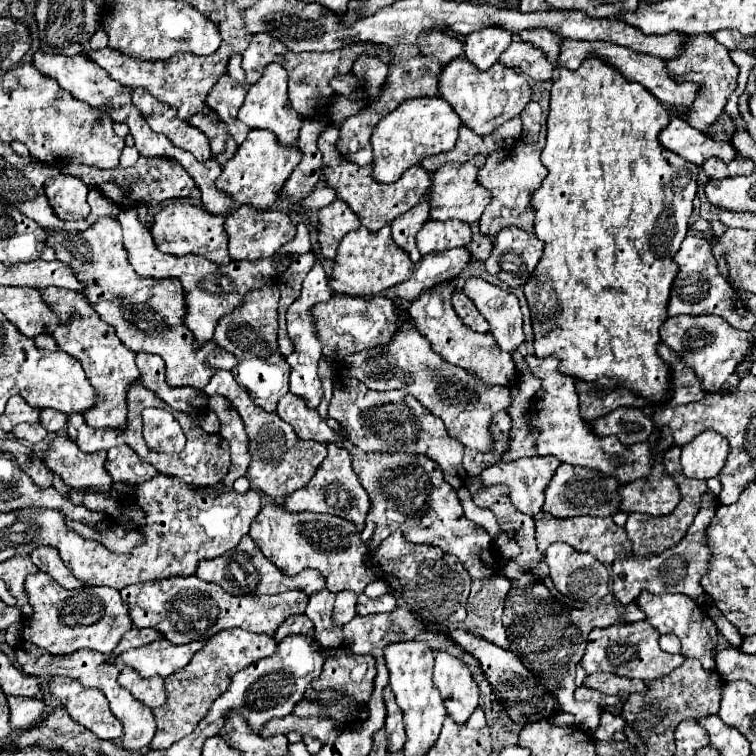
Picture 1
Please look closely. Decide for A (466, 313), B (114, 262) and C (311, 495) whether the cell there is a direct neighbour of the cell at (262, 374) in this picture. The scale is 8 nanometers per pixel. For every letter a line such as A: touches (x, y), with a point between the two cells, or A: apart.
A: apart
B: touches (225, 351)
C: apart

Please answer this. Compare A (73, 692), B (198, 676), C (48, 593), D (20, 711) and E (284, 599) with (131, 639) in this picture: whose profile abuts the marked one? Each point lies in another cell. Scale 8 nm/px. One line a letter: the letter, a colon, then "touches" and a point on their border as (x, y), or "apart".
A: apart
B: apart
C: touches (119, 640)
D: apart
E: touches (148, 627)

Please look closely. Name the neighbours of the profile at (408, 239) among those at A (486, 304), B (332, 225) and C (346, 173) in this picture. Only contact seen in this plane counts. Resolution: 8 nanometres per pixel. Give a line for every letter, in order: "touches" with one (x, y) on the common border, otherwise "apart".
A: apart
B: apart
C: touches (410, 209)

